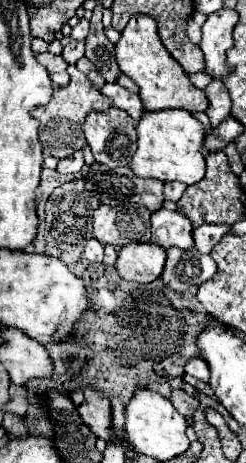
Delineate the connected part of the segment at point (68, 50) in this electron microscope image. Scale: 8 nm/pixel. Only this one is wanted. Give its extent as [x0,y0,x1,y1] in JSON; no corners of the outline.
[62,40,84,64]

